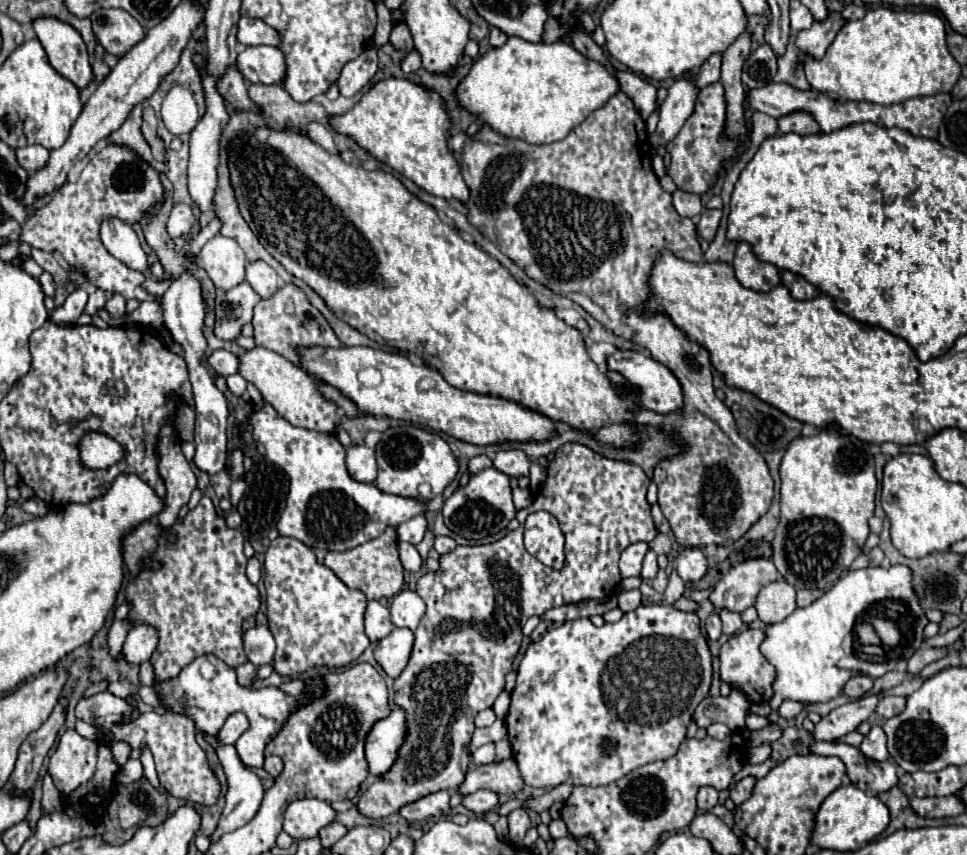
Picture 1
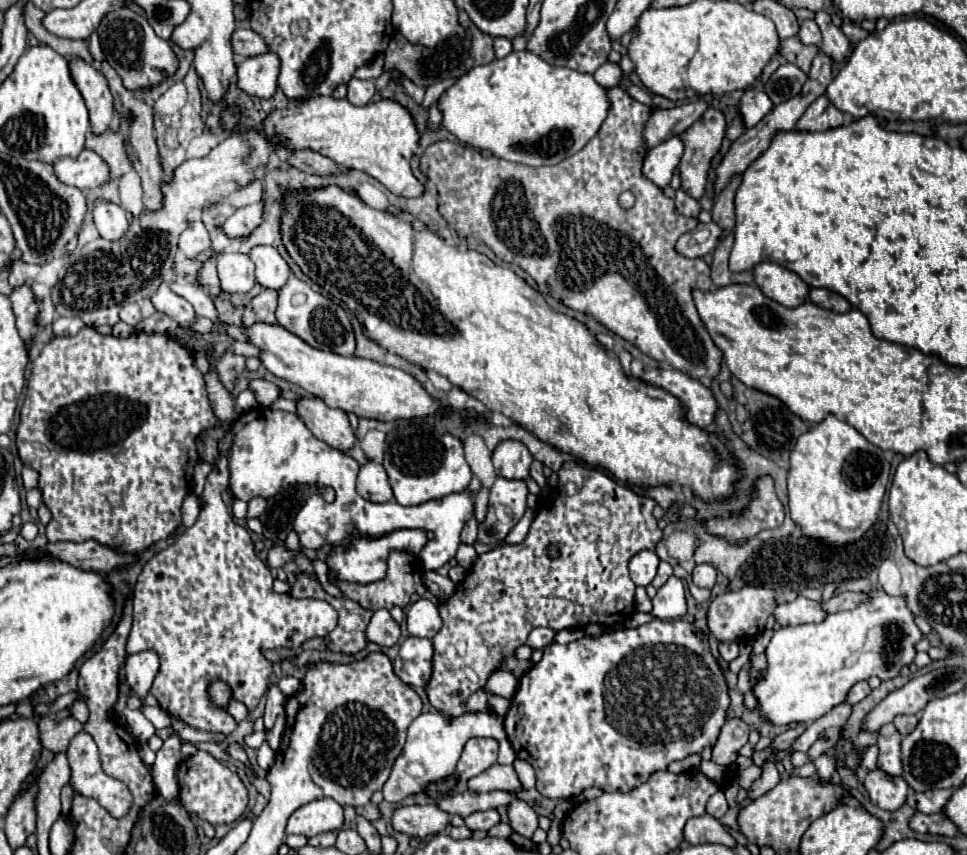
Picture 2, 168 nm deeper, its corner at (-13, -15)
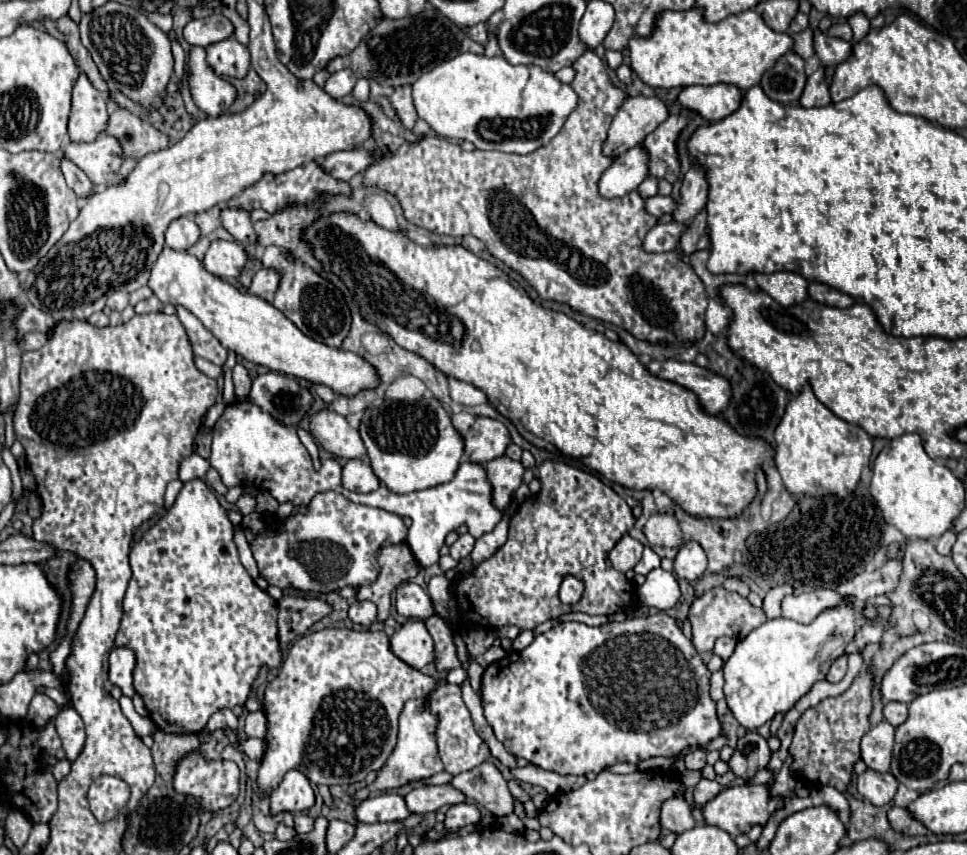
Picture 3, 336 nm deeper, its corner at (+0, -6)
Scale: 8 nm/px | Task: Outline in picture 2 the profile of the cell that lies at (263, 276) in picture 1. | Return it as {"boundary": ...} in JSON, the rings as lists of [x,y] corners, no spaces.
{"boundary":[[[257,245],[249,251],[249,257],[255,263],[255,277],[267,289],[281,289],[289,277],[289,265],[279,255],[275,247]]]}

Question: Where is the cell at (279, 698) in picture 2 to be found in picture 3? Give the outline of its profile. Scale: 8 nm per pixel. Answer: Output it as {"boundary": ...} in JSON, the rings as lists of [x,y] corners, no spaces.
{"boundary":[[[262,712],[246,714],[246,736],[248,738],[264,738],[266,734],[266,716]]]}

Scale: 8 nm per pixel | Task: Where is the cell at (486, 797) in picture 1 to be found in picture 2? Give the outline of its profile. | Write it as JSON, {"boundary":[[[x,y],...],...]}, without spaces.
{"boundary":[[[495,809],[489,811],[479,811],[479,813],[471,813],[469,817],[465,817],[465,827],[475,831],[475,829],[483,829],[489,831],[493,825],[499,823],[499,813]]]}

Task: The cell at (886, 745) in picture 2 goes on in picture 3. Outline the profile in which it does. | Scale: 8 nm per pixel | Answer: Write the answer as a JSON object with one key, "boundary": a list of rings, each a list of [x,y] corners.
{"boundary":[[[882,720],[880,724],[872,726],[862,738],[862,760],[868,768],[878,772],[890,770],[892,758],[892,744],[894,744],[894,726]]]}

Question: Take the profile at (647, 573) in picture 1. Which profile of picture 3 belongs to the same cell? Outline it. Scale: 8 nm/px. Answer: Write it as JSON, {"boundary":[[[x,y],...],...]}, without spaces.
{"boundary":[[[646,546],[646,548],[644,548],[644,556],[642,556],[640,562],[634,566],[634,572],[646,576],[650,570],[654,570],[654,568],[658,568],[658,566],[660,566],[660,556],[658,556],[650,546]]]}

